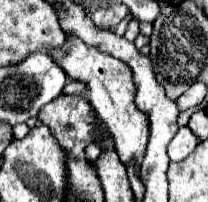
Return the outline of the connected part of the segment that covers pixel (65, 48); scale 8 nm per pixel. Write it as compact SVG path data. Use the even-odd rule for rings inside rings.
M65 32L65 44L61 48L53 48L53 52L49 52L49 56L57 62L57 66L65 68L65 74L75 80L75 82L83 82L87 86L87 100L91 102L95 114L99 120L103 120L115 140L115 150L117 156L127 164L131 158L137 160L137 170L139 164L143 160L145 154L145 146L149 140L149 120L145 118L145 114L141 110L137 110L133 96L135 96L135 84L131 80L131 72L129 68L109 56L103 54L99 48L87 46L81 38L77 36L69 36L69 32Z

